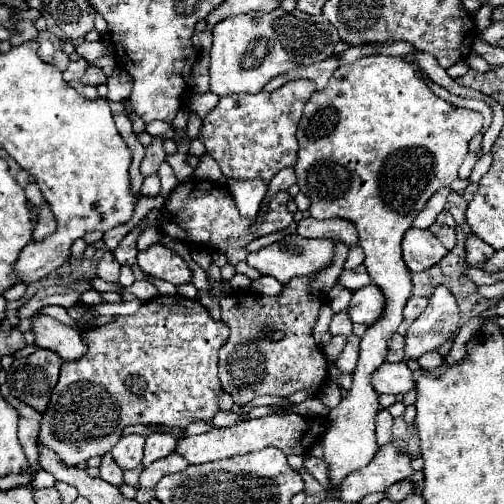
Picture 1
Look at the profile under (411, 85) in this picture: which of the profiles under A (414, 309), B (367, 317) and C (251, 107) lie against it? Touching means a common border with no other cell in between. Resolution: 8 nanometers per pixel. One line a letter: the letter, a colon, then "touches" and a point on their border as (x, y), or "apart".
A: touches (404, 306)
B: touches (383, 303)
C: touches (297, 127)

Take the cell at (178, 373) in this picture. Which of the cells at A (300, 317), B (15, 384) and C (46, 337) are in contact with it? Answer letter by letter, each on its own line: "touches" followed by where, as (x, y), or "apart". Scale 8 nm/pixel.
A: touches (219, 352)
B: touches (54, 388)
C: touches (84, 353)

